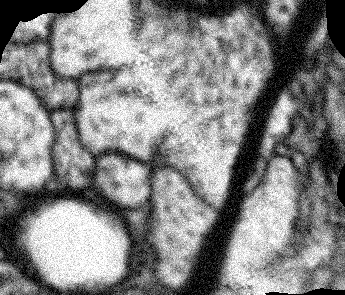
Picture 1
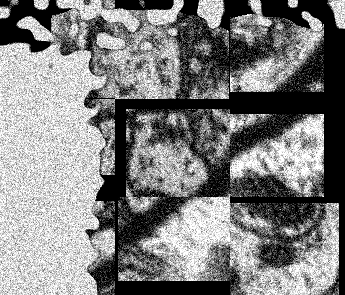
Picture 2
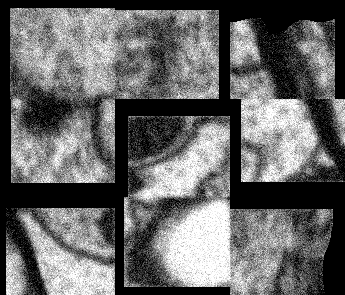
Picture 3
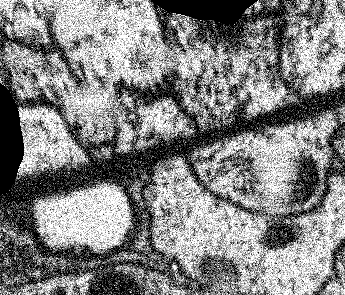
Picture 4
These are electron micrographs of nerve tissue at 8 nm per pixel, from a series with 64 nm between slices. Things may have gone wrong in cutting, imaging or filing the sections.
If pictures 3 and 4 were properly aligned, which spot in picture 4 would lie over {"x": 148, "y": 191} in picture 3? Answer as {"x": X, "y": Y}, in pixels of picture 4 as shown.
{"x": 294, "y": 248}

